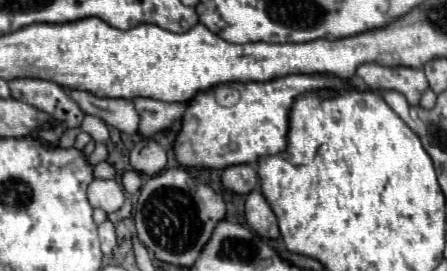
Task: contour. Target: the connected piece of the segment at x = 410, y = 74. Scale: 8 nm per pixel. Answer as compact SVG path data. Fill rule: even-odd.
M364 63L356 69L356 77L360 77L370 89L394 89L402 93L410 105L418 105L422 93L428 89L428 79L422 69L412 67L382 67L378 63Z

